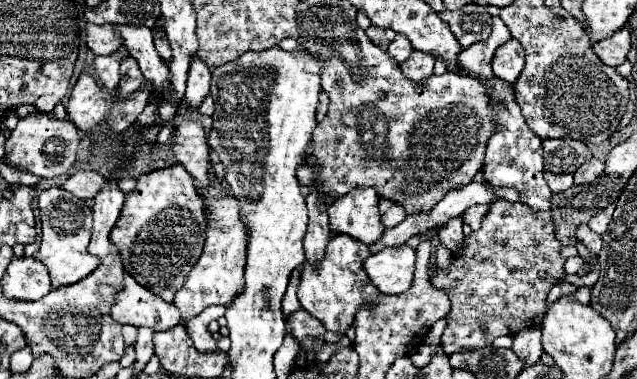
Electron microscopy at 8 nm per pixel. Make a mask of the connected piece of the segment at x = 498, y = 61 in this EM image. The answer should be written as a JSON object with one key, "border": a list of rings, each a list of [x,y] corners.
{"border":[[[511,38],[509,42],[501,44],[493,56],[493,74],[501,80],[515,82],[525,66],[525,52],[521,44]]]}

